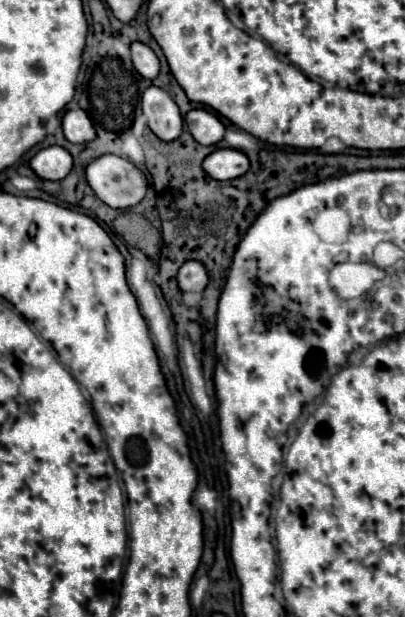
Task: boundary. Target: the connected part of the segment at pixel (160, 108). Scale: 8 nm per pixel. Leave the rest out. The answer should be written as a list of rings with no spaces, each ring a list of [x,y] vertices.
[[[150,86],[142,96],[142,112],[150,130],[164,142],[172,142],[182,134],[182,116],[176,102],[166,90]]]

